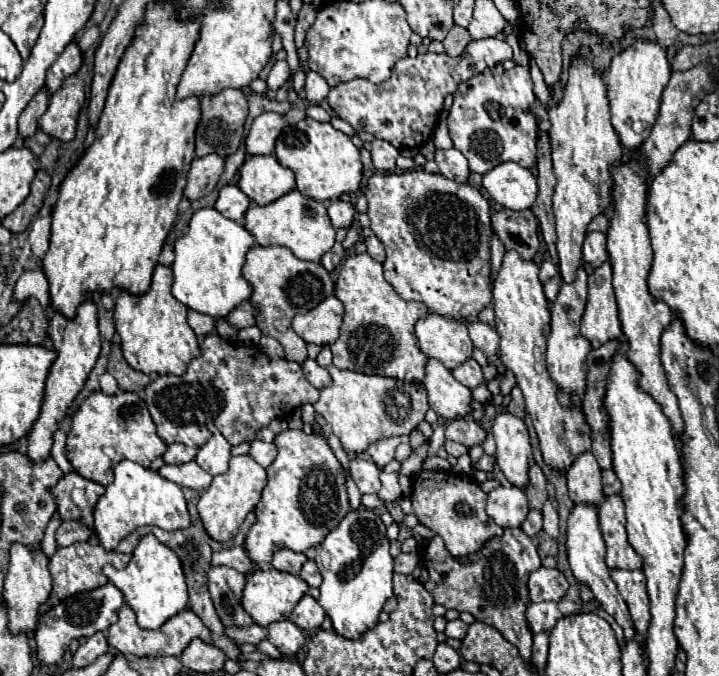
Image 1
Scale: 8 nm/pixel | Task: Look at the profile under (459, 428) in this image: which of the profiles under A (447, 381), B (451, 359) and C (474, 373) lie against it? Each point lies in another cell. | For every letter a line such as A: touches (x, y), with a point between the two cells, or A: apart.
A: touches (457, 418)
B: apart
C: apart

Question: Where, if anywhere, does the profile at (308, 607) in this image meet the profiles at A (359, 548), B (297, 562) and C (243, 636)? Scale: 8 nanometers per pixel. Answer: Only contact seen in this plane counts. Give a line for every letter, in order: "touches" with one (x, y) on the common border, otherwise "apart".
A: touches (321, 606)
B: apart
C: apart

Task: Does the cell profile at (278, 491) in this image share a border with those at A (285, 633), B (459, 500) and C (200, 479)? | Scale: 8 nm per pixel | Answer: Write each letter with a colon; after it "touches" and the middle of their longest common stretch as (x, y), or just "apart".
A: apart
B: apart
C: apart

